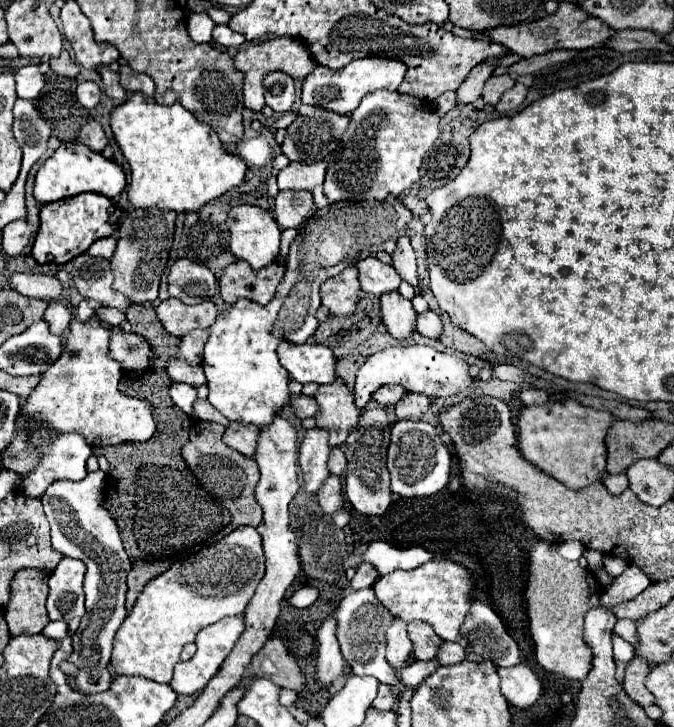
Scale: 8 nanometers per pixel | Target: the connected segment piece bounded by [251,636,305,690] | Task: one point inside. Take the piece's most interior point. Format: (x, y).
(272, 662)

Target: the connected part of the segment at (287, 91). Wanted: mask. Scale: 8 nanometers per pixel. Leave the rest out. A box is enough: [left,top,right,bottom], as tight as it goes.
[265,72,295,112]

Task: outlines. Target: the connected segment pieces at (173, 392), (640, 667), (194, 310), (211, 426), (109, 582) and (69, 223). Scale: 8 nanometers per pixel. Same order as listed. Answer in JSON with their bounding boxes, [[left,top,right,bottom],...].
[[169,382,197,416],[623,656,653,708],[155,298,217,336],[181,422,261,532],[41,470,131,694],[31,194,123,264]]

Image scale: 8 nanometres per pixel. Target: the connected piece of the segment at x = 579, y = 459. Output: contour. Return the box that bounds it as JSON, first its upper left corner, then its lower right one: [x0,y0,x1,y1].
[517,398,613,492]

